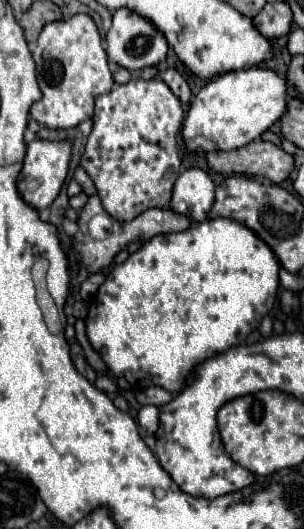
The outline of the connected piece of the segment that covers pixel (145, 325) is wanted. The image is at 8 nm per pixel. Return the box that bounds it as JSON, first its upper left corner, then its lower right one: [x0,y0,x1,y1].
[87,218,279,392]

